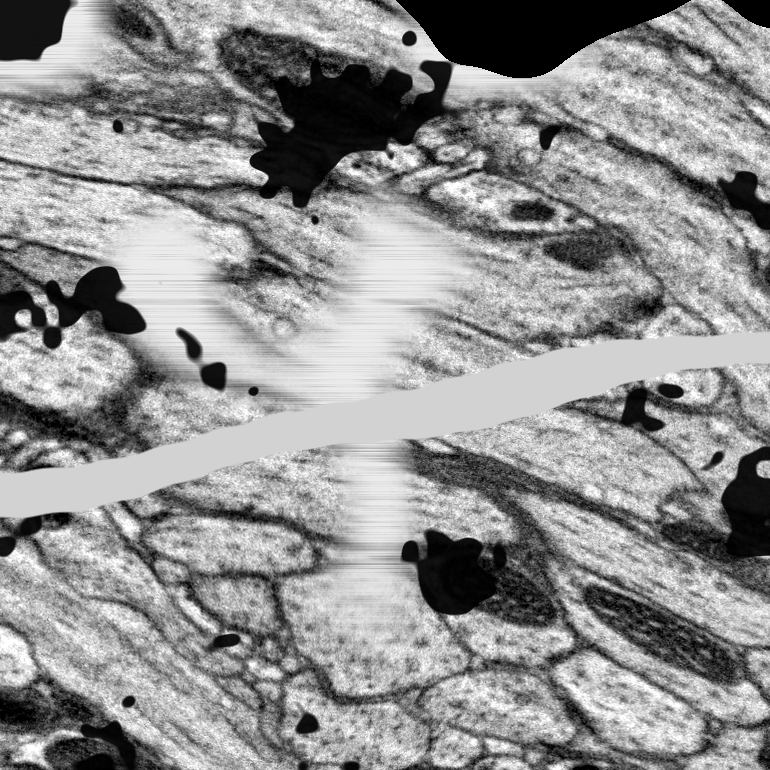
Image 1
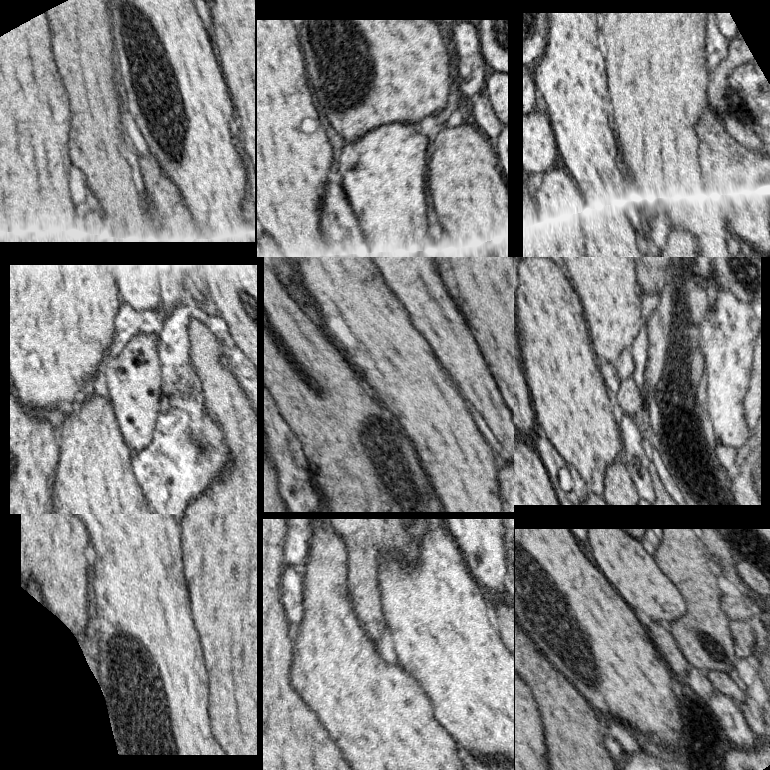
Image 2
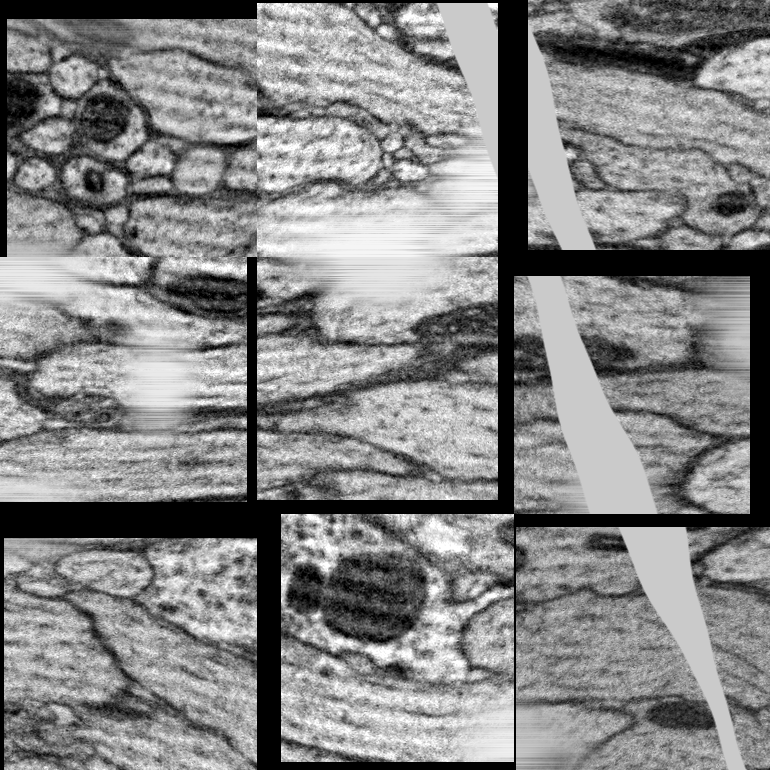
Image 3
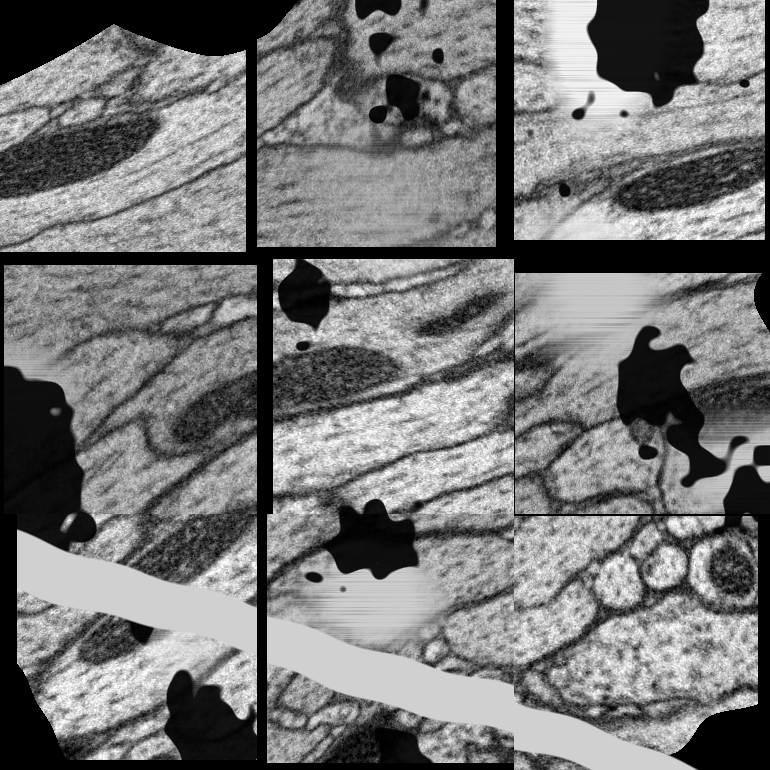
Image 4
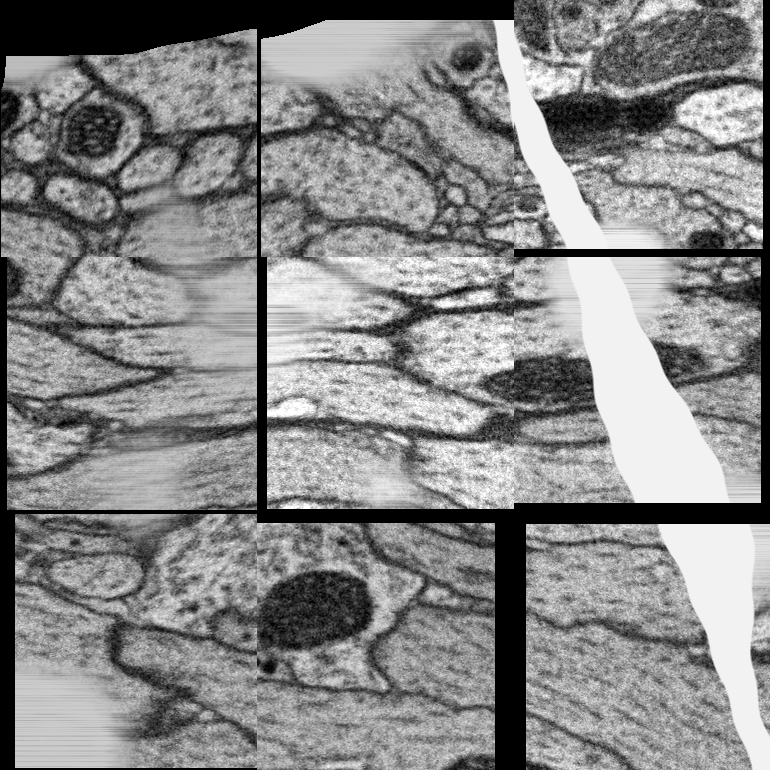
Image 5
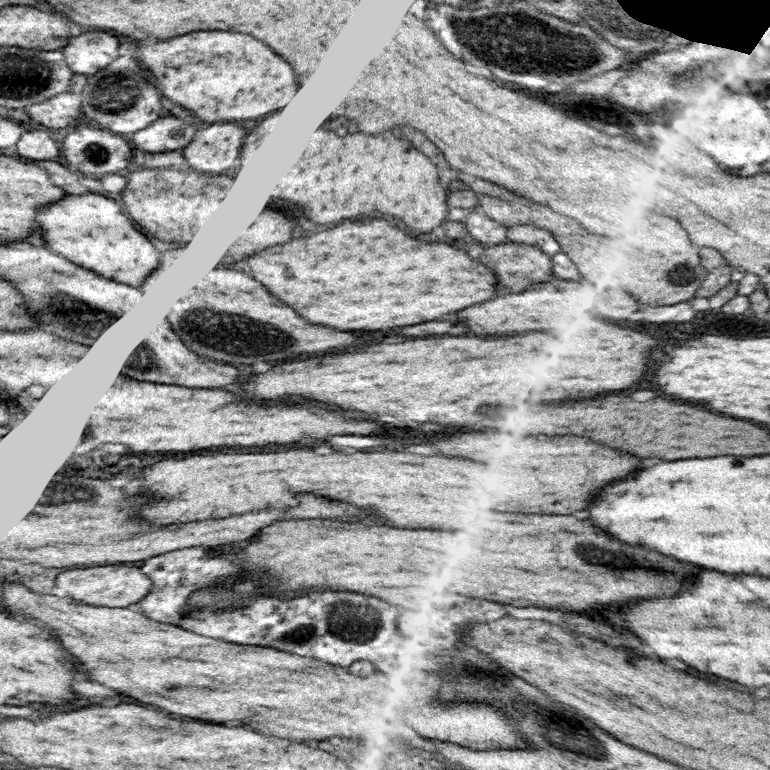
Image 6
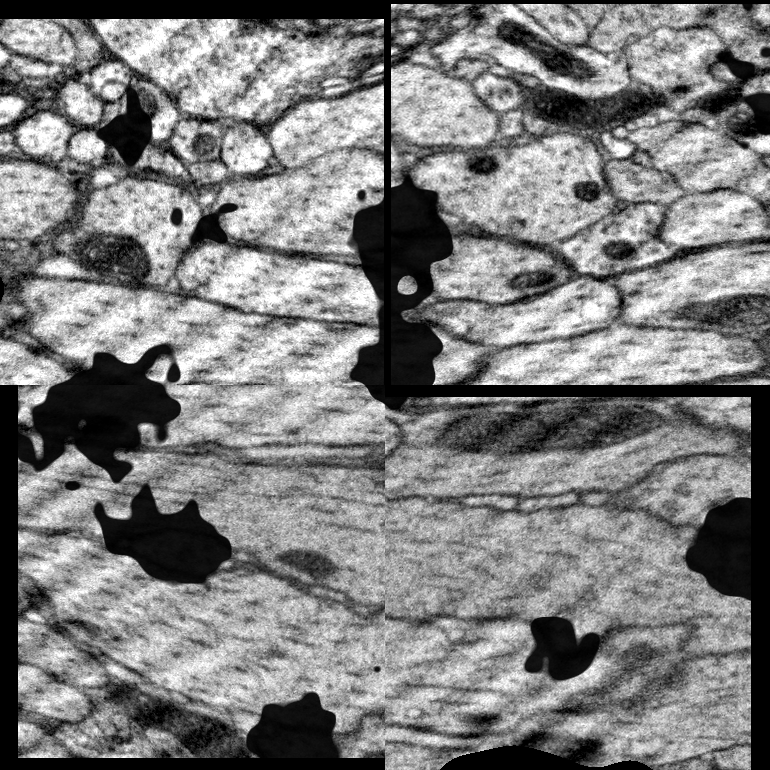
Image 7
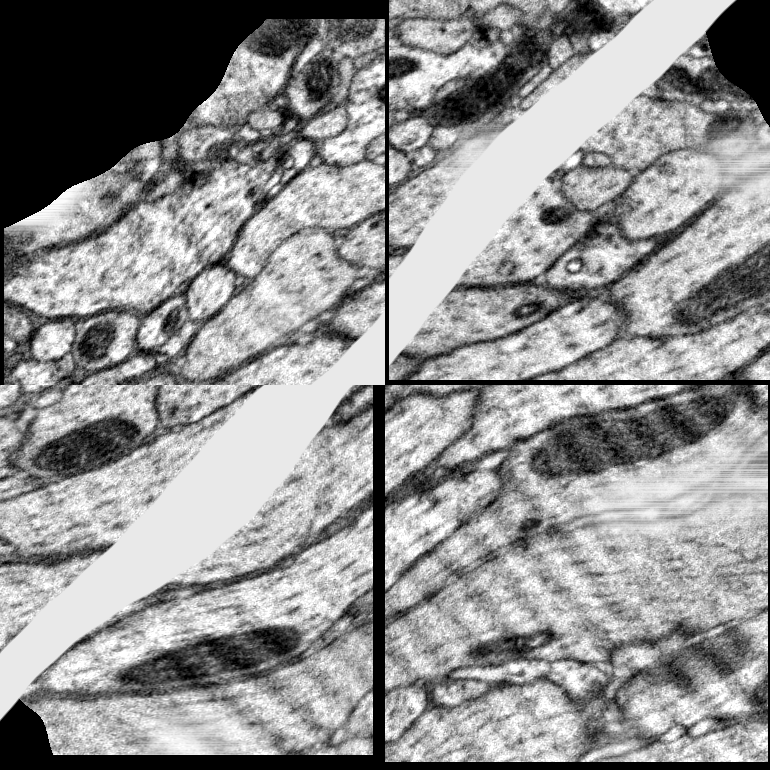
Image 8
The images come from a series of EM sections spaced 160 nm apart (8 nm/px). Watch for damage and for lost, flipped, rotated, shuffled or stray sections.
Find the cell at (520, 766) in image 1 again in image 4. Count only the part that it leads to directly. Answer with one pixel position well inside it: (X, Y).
(669, 564)

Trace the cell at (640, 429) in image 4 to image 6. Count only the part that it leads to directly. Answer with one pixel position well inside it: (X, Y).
(93, 231)

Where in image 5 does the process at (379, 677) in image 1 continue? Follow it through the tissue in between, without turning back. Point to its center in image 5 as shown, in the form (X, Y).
(419, 257)

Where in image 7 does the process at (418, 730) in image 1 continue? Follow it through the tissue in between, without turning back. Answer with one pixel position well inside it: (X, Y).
(403, 99)

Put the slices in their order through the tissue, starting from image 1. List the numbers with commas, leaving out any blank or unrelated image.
1, 6, 3, 5, 2, 4, 8, 7

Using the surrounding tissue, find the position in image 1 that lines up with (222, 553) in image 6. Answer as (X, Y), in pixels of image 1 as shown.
(559, 322)

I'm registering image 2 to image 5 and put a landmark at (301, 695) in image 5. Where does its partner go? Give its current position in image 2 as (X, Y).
(128, 477)

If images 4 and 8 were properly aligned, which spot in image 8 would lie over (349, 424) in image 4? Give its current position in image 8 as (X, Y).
(551, 411)

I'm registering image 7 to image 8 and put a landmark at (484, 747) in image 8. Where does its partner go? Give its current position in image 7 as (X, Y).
(251, 643)

